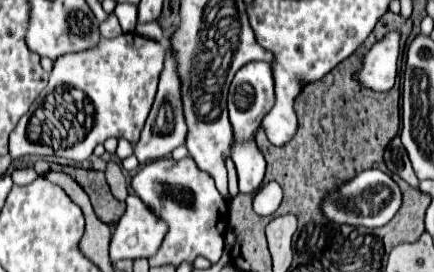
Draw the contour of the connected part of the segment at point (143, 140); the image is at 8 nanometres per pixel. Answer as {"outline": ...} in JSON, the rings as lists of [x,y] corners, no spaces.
{"outline":[[[167,51],[167,59],[165,59],[165,69],[161,73],[159,79],[159,91],[155,97],[155,103],[151,107],[151,113],[145,121],[145,127],[141,131],[139,141],[133,145],[135,155],[139,159],[141,165],[155,161],[155,159],[163,159],[167,155],[171,155],[171,151],[179,145],[185,143],[185,135],[187,135],[187,125],[183,119],[183,109],[181,109],[181,97],[179,97],[179,77],[177,77],[177,69],[175,69],[175,61],[171,57],[171,51]]]}

